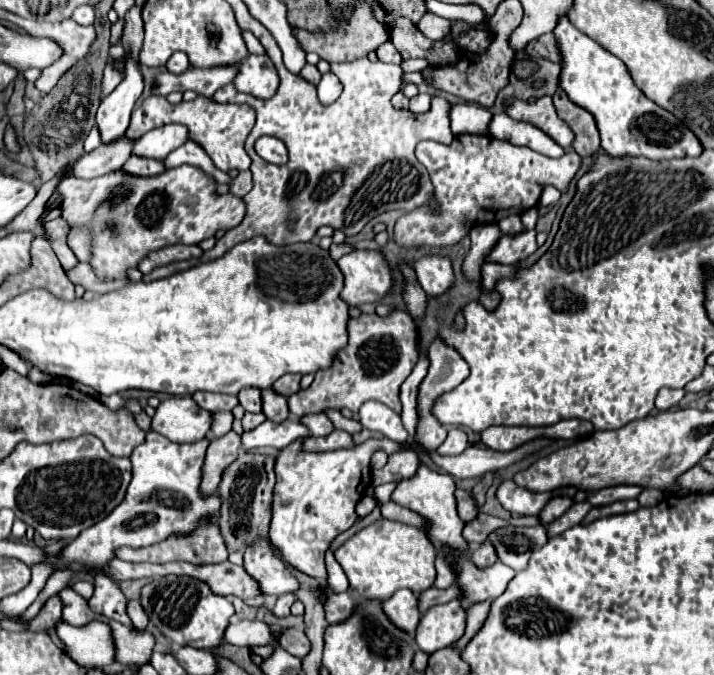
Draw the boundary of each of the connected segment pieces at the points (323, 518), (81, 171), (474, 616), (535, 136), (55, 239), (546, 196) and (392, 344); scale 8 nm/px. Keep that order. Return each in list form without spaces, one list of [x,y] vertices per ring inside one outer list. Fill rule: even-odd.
[[[304,438],[294,440],[276,456],[276,486],[272,504],[270,542],[282,550],[286,562],[294,564],[304,574],[326,582],[324,554],[330,542],[348,530],[356,520],[356,504],[370,486],[370,456],[382,448],[388,454],[398,450],[398,444],[384,440],[366,440],[352,450],[306,452],[302,450]],[[362,488],[362,490],[360,490]]]
[[[126,134],[108,144],[100,144],[96,150],[78,158],[78,162],[72,164],[68,174],[74,174],[78,178],[94,178],[108,174],[112,170],[120,170],[126,158],[132,154],[132,146],[134,140],[128,138]]]
[[[486,600],[473,605],[466,611],[466,632],[458,641],[452,644],[454,648],[462,651],[466,647],[466,644],[468,644],[486,620],[491,603],[492,601]]]
[[[498,114],[492,118],[490,136],[518,144],[518,146],[534,148],[536,152],[540,152],[544,156],[552,156],[552,158],[564,154],[564,150],[550,136],[546,136],[540,128],[536,128],[530,122],[514,120],[508,114]]]
[[[56,218],[56,220],[50,220],[44,224],[44,234],[50,240],[52,248],[56,250],[56,256],[64,270],[70,270],[74,264],[78,264],[74,254],[70,254],[70,246],[66,242],[68,232],[70,232],[70,226],[66,224],[64,218]]]
[[[546,186],[544,190],[542,190],[542,198],[540,198],[540,208],[544,208],[544,206],[550,206],[550,204],[554,204],[554,202],[558,202],[558,198],[560,198],[560,190],[556,190],[556,188],[552,188],[552,186]]]
[[[394,308],[394,312],[386,318],[378,314],[360,314],[358,318],[350,318],[348,336],[348,346],[338,354],[334,366],[318,370],[314,382],[306,390],[300,390],[296,396],[288,398],[288,408],[294,418],[322,412],[324,408],[348,408],[358,412],[366,400],[378,400],[394,412],[402,410],[400,386],[418,362],[416,322],[398,308]]]

